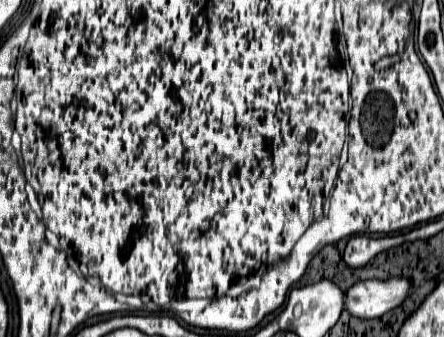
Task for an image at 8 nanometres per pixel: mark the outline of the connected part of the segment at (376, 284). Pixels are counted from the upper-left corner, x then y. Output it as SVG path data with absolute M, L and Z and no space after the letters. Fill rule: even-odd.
M391 277L387 281L359 281L347 291L347 311L359 319L375 319L399 307L411 293L411 281Z

